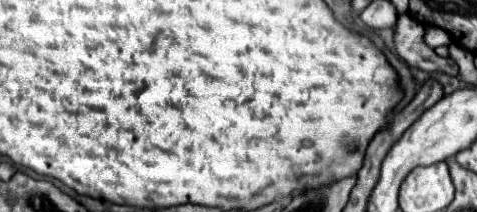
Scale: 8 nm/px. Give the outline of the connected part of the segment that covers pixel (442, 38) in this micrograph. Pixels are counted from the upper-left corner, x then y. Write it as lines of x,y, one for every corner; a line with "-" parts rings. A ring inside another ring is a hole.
427,26
427,34
425,34
425,42
431,46
431,48
437,48
437,46
449,46
451,40
449,40
449,34
437,26

